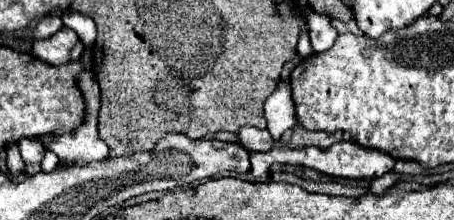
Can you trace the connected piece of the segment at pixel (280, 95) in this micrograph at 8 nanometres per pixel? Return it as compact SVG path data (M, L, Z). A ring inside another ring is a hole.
M281 81L275 93L265 101L265 119L267 119L267 131L275 141L279 141L281 135L295 125L295 109L289 81Z

